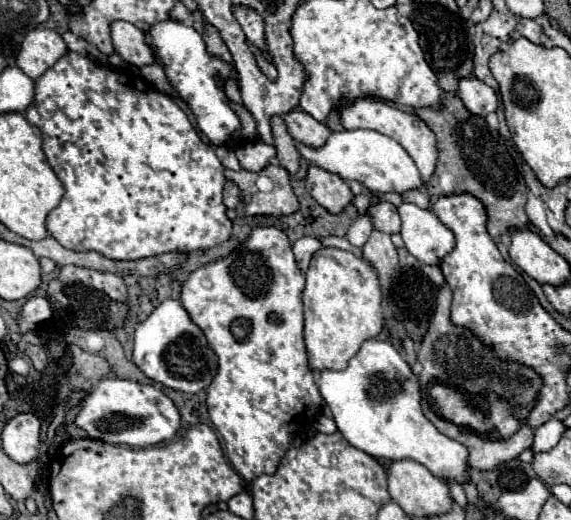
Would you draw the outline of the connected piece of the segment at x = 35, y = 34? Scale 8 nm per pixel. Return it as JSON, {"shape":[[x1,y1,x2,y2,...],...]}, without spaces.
{"shape":[[33,29,25,35,21,43,21,53,17,55,17,67,31,79,41,77,63,53,67,45,61,35,53,29]]}

